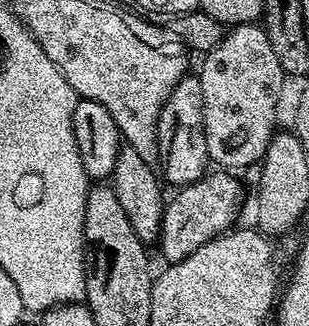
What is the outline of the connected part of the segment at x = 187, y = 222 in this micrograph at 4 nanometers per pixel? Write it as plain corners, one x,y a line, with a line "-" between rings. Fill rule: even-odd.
229,172
213,173
206,173
205,177
199,179
198,182
180,187
174,193
177,195
166,201
159,235
159,247
161,246
161,254
165,257
166,263
178,262
187,256
191,256
191,252
195,252
195,248
203,248
203,244
207,244
212,238
218,238
220,234
226,233
238,225
237,213
241,210
241,182
237,178
240,177

